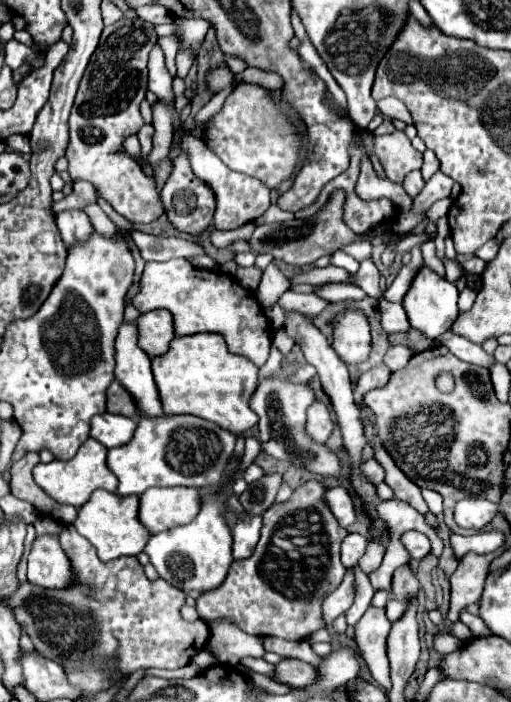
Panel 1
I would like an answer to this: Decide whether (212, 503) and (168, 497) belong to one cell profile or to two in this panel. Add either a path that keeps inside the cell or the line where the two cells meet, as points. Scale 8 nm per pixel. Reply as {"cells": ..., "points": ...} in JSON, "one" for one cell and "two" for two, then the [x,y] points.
{"cells":"two","points":[[152,535],[191,523],[200,512],[202,489]]}

